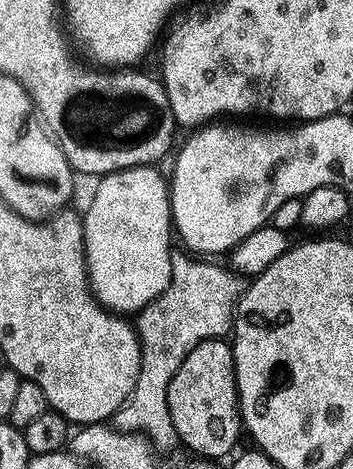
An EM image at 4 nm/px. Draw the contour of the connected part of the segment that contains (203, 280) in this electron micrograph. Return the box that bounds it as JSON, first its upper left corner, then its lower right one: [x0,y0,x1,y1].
[114,254,246,453]

